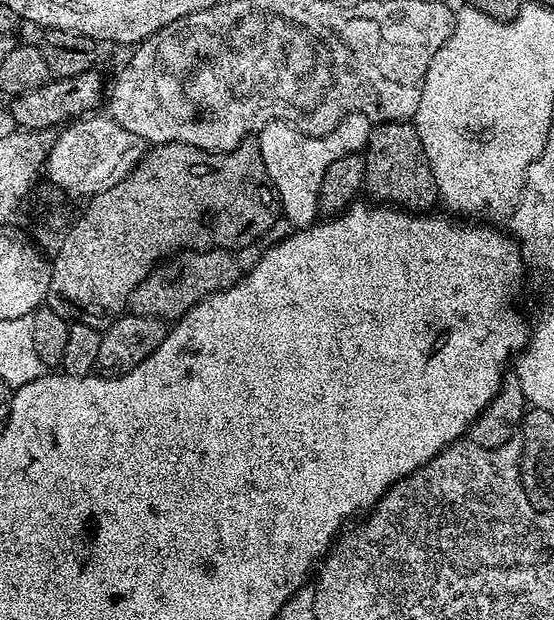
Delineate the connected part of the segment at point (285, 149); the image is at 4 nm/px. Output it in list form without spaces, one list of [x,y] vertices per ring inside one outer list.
[[[349,114],[334,130],[322,138],[310,138],[301,130],[296,130],[289,122],[269,122],[256,135],[259,148],[263,152],[263,164],[267,164],[267,176],[277,189],[281,201],[284,221],[294,228],[304,228],[318,221],[317,197],[323,184],[323,172],[339,160],[339,156],[360,154],[373,131],[374,123],[362,114]]]

